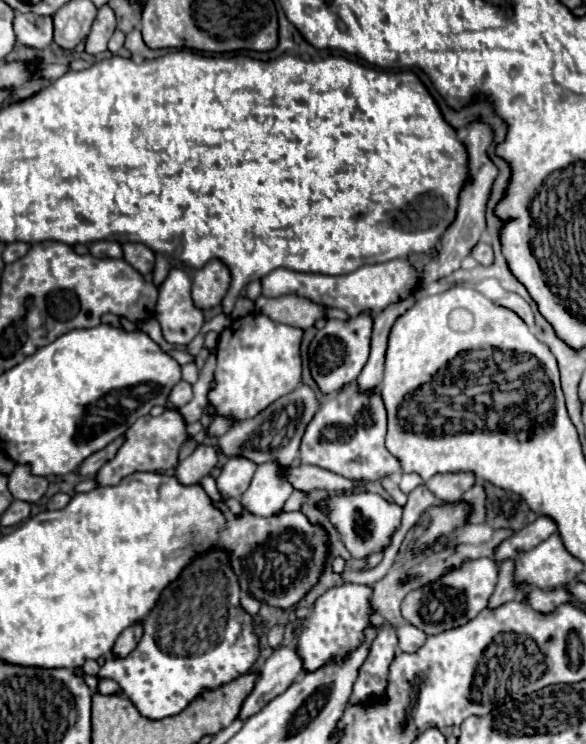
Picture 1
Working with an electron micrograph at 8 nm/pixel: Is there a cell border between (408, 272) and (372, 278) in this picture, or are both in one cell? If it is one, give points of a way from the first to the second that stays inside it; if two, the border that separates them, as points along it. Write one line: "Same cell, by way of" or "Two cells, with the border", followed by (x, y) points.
Same cell, by way of (397, 286)

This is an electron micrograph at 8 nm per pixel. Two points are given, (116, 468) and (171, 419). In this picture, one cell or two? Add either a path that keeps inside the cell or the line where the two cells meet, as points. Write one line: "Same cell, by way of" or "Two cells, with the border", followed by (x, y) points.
Same cell, by way of (144, 442)

